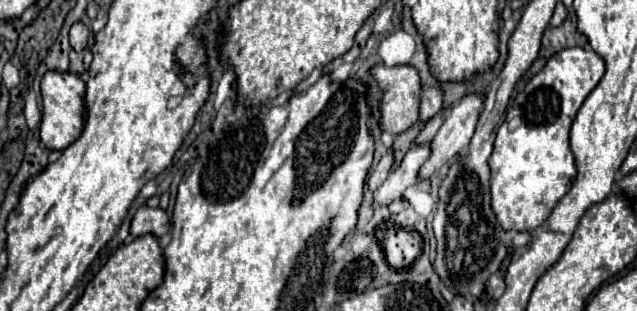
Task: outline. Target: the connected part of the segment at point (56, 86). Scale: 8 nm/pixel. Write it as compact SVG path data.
M47 72L41 80L41 98L43 98L43 116L39 124L39 136L41 142L47 146L47 150L65 150L69 144L73 144L85 122L85 82L81 76L69 74L69 72Z

